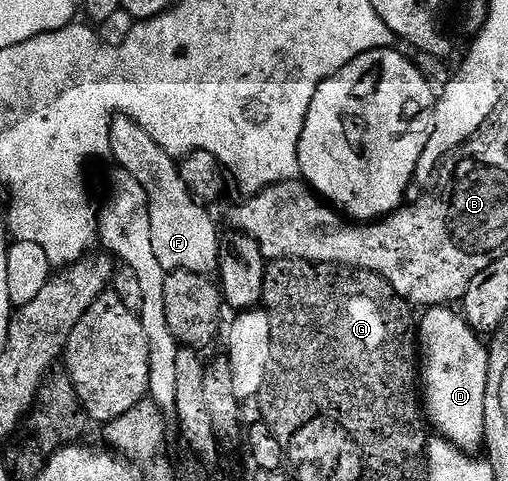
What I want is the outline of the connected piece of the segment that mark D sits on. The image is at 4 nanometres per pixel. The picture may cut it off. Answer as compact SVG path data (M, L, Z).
M429 307L419 317L419 353L423 358L423 409L430 426L438 429L448 444L470 455L485 443L485 400L489 386L489 351L484 341L466 323L460 312L449 307Z

